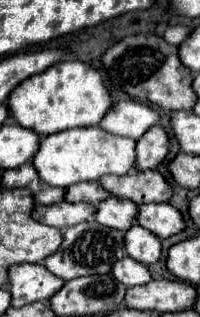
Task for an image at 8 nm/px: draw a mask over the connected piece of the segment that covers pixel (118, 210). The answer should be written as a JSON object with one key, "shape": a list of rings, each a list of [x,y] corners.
{"shape":[[[111,196],[109,200],[101,202],[97,206],[97,222],[103,226],[111,226],[117,230],[127,230],[129,226],[135,224],[135,216],[139,214],[139,206],[133,204],[131,200],[115,198]]]}

